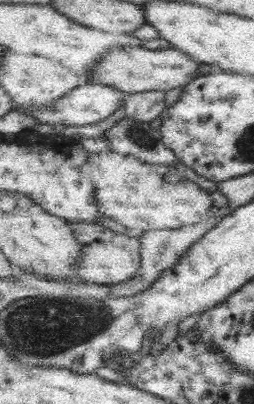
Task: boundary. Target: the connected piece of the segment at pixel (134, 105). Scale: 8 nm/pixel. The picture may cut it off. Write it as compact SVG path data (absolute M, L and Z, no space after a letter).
M145 92L129 95L126 99L126 112L135 123L149 123L161 117L167 110L171 96L160 92Z

